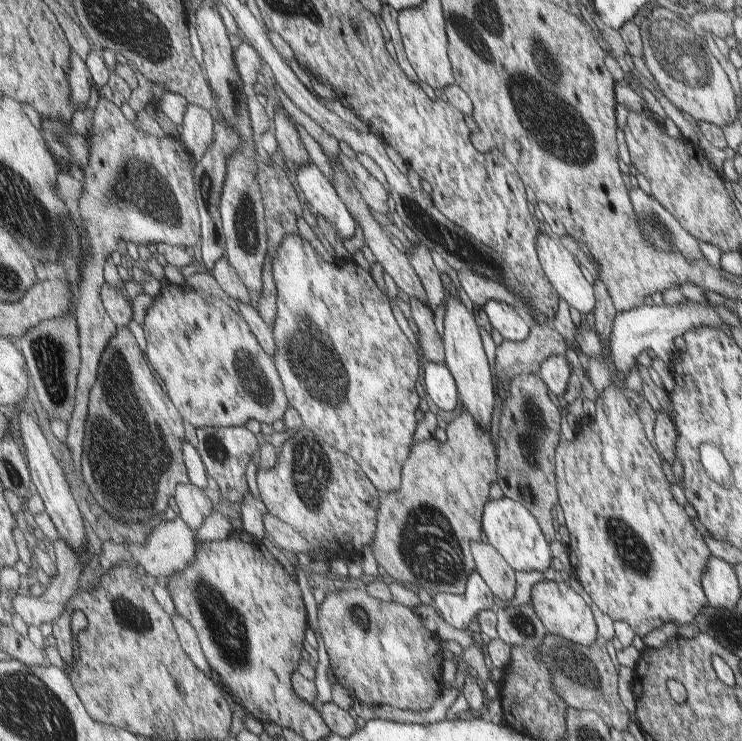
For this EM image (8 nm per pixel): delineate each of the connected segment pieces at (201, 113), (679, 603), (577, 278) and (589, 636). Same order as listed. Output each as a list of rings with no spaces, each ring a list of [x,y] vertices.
[[[192,103],[188,105],[180,138],[196,162],[204,158],[213,141],[215,116],[216,113],[209,109]]]
[[[611,383],[598,394],[595,400],[595,412],[589,418],[589,422],[577,426],[574,430],[574,438],[571,442],[563,438],[559,438],[558,444],[554,447],[554,480],[556,488],[556,500],[559,508],[563,511],[565,519],[565,527],[569,533],[569,544],[567,548],[567,556],[569,556],[569,565],[573,568],[577,582],[581,584],[583,590],[589,593],[589,598],[593,600],[593,605],[597,606],[600,612],[609,616],[613,621],[625,622],[631,630],[634,631],[636,638],[645,636],[654,628],[659,628],[661,625],[671,624],[672,626],[680,626],[683,624],[692,624],[697,616],[697,612],[706,604],[706,599],[703,598],[701,588],[703,586],[702,574],[707,568],[708,562],[711,560],[709,550],[705,545],[703,536],[695,530],[694,524],[691,524],[689,516],[685,514],[685,510],[673,500],[671,492],[669,492],[669,484],[663,476],[661,470],[661,458],[655,454],[653,446],[647,442],[643,426],[635,414],[635,410],[627,404],[626,396],[621,394],[621,388]]]
[[[541,234],[536,246],[538,262],[558,297],[585,315],[593,311],[594,292],[591,292],[591,284],[583,278],[573,256],[559,242],[555,236]]]
[[[563,581],[537,582],[531,586],[530,606],[543,624],[544,630],[571,642],[590,646],[596,640],[596,625],[587,604]]]

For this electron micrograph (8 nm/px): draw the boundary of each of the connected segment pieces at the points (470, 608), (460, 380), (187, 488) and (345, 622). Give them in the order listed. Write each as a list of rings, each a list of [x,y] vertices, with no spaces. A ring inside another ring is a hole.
[[[473,570],[465,580],[463,594],[439,593],[432,598],[431,606],[438,616],[455,629],[467,629],[471,619],[481,610],[494,609],[492,593]]]
[[[445,292],[445,316],[443,318],[442,351],[443,364],[452,372],[452,378],[456,380],[457,391],[463,409],[476,420],[483,428],[483,432],[489,430],[491,422],[491,410],[495,406],[493,386],[491,386],[491,374],[487,368],[487,360],[479,342],[479,332],[473,322],[473,316],[465,310],[459,299],[453,299]]]
[[[191,482],[177,486],[175,499],[180,516],[193,531],[196,531],[203,524],[203,520],[213,512],[211,498],[205,494],[205,490]]]
[[[344,589],[326,593],[317,606],[317,628],[329,658],[329,674],[353,699],[372,706],[387,704],[411,712],[427,711],[441,686],[441,650],[437,636],[423,628],[421,618],[397,602],[382,602],[367,590]]]

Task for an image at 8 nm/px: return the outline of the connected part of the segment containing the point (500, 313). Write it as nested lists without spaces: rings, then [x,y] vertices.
[[[488,301],[482,307],[489,324],[507,341],[521,341],[527,337],[529,321],[507,304]]]

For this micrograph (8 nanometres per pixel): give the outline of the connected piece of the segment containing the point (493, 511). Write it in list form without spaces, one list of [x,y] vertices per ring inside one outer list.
[[[505,496],[487,502],[481,516],[481,528],[485,533],[487,543],[499,552],[513,571],[542,573],[550,566],[552,555],[548,548],[549,544],[539,528],[539,524],[519,502],[513,502]]]

